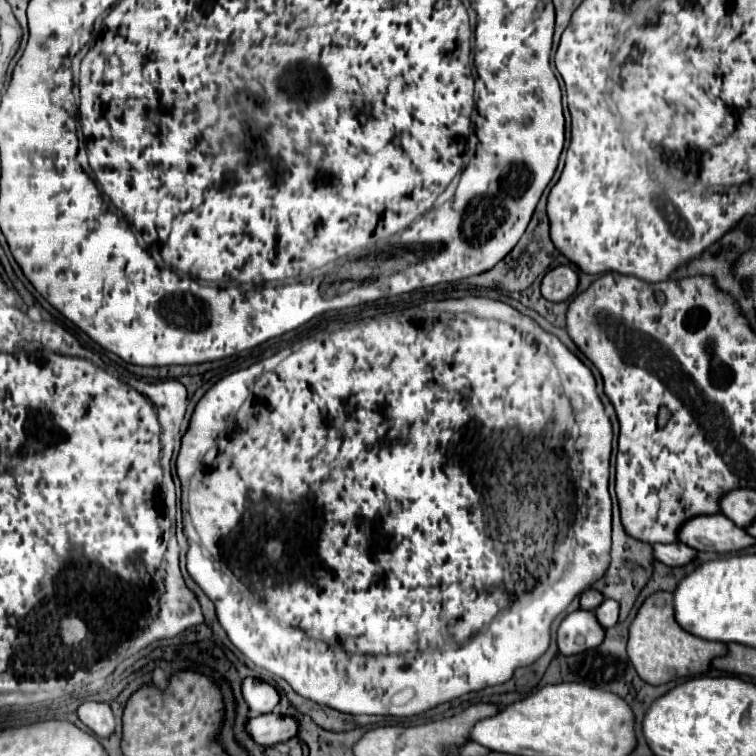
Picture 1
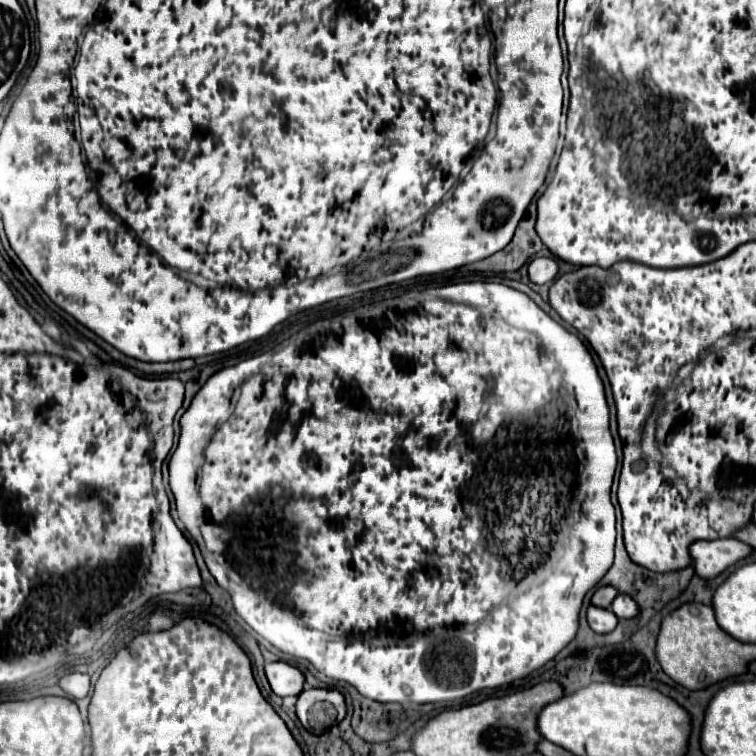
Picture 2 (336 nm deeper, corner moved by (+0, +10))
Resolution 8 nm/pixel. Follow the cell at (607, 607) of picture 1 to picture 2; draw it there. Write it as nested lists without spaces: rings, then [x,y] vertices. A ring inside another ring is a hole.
[[[620,593],[620,595],[612,601],[610,611],[612,611],[616,617],[620,617],[620,619],[632,619],[632,617],[638,615],[638,605],[636,605],[636,601],[634,601],[632,597],[626,597],[626,595]]]

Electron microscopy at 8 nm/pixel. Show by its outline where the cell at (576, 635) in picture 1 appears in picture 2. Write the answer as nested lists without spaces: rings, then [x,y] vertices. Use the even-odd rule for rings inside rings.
[[[594,605],[588,607],[586,619],[588,619],[588,625],[596,633],[610,633],[618,625],[618,617],[610,609],[600,609],[600,607],[594,607]]]

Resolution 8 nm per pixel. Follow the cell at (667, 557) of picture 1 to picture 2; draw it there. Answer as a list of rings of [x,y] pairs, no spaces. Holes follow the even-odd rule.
[[[732,537],[714,539],[714,541],[696,541],[688,549],[690,549],[692,565],[702,579],[712,579],[720,575],[738,559],[752,553],[750,545]]]

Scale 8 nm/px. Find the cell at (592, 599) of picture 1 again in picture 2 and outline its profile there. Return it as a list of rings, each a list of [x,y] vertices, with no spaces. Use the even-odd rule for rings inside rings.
[[[600,587],[600,589],[596,589],[596,593],[592,595],[592,605],[608,609],[610,603],[612,603],[612,599],[614,599],[616,595],[618,595],[618,591],[616,591],[614,587]]]

